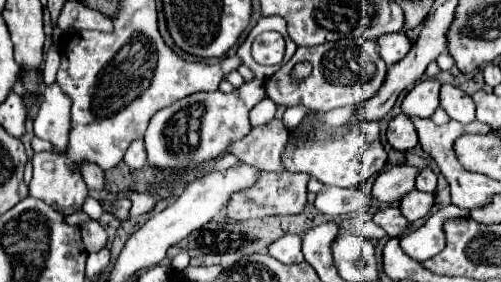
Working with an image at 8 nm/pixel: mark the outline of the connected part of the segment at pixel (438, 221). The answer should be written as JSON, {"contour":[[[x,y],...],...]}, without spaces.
{"contour":[[[455,205],[441,207],[419,229],[413,229],[411,233],[401,237],[403,251],[419,263],[435,257],[445,247],[443,219],[451,219],[451,217],[459,217],[459,215],[469,215],[469,211],[459,209]]]}

